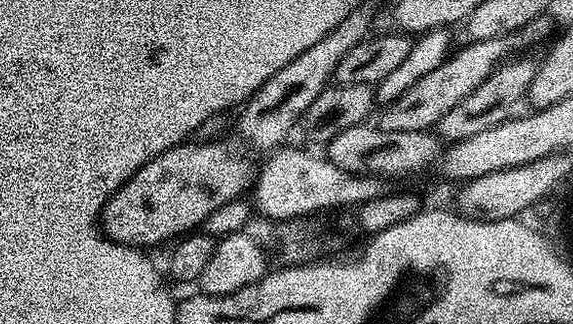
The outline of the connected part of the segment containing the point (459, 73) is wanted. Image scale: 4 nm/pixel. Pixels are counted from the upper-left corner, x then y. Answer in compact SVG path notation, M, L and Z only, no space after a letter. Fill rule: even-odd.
M543 16L524 24L516 32L506 35L505 38L493 38L492 40L480 40L479 42L468 42L458 47L442 61L436 72L428 72L424 80L416 80L404 96L400 96L395 102L385 103L382 115L376 118L376 125L388 132L420 132L429 131L437 127L438 121L450 109L454 109L460 100L475 92L482 81L487 80L491 73L511 56L521 55L529 46L542 42L546 37L549 39L550 22L549 17Z

